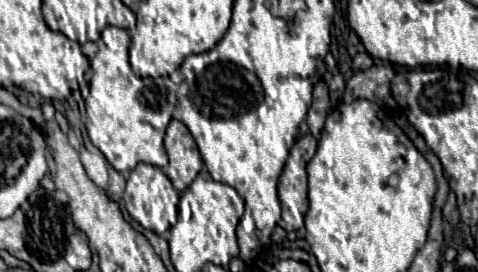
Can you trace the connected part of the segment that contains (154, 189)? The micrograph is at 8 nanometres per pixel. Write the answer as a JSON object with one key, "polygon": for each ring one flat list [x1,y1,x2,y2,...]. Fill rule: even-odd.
{"polygon":[[139,163,133,171,131,177,127,179,127,189,123,195,125,209,129,215,145,229,151,229,159,235,167,233,171,225,177,221,177,203,179,203,179,193,173,189,169,177,155,165]]}

